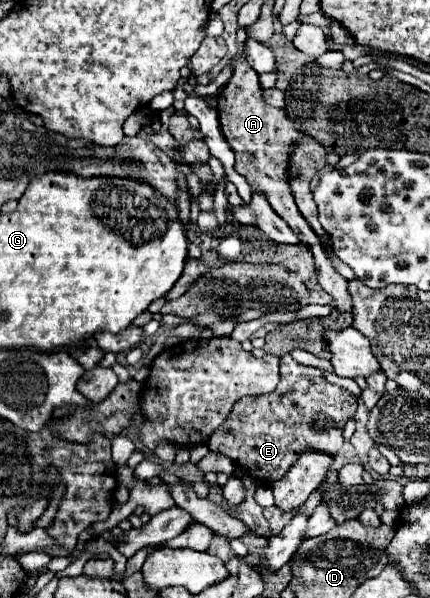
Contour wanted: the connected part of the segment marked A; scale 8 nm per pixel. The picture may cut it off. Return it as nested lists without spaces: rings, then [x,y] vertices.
[[[246,45],[240,53],[236,53],[230,61],[232,77],[218,93],[218,119],[220,119],[220,131],[224,139],[228,141],[230,149],[236,153],[236,165],[234,169],[246,177],[252,191],[262,191],[268,197],[268,203],[272,209],[290,225],[290,229],[298,235],[302,243],[306,243],[312,249],[314,261],[316,261],[316,273],[318,283],[324,291],[328,291],[334,299],[334,307],[338,311],[350,311],[352,299],[346,289],[346,279],[332,267],[330,259],[326,257],[324,245],[320,237],[312,231],[312,227],[306,223],[304,217],[300,217],[300,211],[294,203],[292,191],[288,189],[288,149],[296,137],[300,137],[300,131],[294,127],[294,123],[286,117],[282,109],[276,109],[262,99],[262,87],[260,87],[259,75],[246,61]]]

